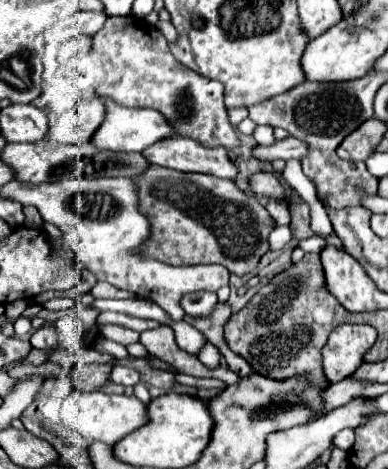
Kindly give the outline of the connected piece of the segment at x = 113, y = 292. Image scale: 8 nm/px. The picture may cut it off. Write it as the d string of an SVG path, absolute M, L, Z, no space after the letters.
M97 282L92 288L91 294L95 299L126 299L130 293L125 290L116 289L107 282Z

